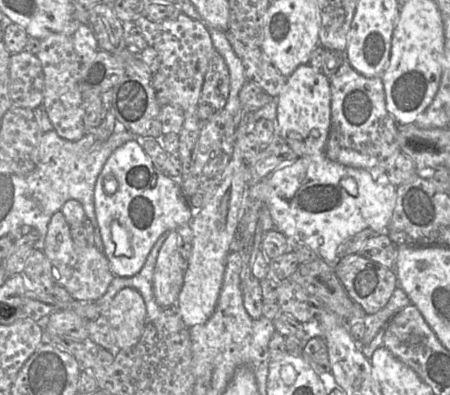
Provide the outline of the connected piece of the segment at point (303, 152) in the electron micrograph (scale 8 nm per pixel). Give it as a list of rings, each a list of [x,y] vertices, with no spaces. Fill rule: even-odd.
[[[308,64],[300,65],[287,78],[283,90],[275,99],[277,101],[275,124],[288,146],[299,157],[325,155],[331,125],[330,79]]]

